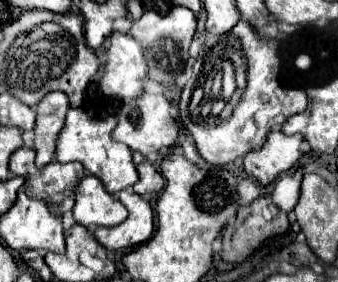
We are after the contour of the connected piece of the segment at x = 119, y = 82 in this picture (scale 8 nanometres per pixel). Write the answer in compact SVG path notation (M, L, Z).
M112 32L100 90L106 96L134 100L142 94L142 82L148 78L142 46L128 34Z

